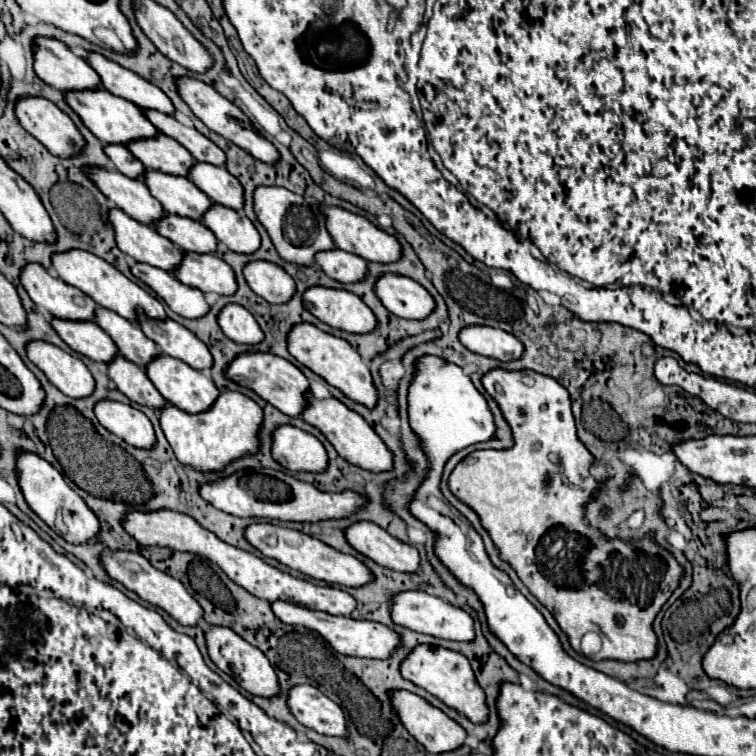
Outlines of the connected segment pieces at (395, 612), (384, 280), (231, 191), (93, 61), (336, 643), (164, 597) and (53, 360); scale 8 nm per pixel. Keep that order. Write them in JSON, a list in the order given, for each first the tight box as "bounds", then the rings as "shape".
[{"bounds":[389,590,475,642],"shape":[[[405,590],[405,592],[393,594],[389,602],[391,602],[391,620],[399,626],[409,628],[409,630],[431,634],[431,636],[437,636],[437,638],[457,640],[457,642],[467,642],[467,640],[473,640],[473,636],[475,636],[473,618],[465,610],[455,608],[455,606],[451,606],[449,602],[445,602],[437,596],[429,596],[427,592]]]},{"bounds":[375,274,435,320],"shape":[[[383,274],[375,282],[375,294],[381,304],[399,318],[421,320],[435,308],[431,294],[403,274]]]},{"bounds":[189,162,243,210],"shape":[[[195,162],[189,168],[189,180],[213,202],[229,206],[233,210],[243,208],[243,188],[239,180],[235,180],[235,176],[231,176],[223,166]]]},{"bounds":[87,52,173,114],"shape":[[[89,52],[87,62],[101,78],[101,84],[105,90],[109,90],[115,96],[121,96],[141,108],[159,110],[163,114],[173,114],[173,104],[167,100],[167,96],[149,80],[143,80],[135,72],[111,62],[99,52]]]},{"bounds":[271,600,399,658],"shape":[[[275,600],[271,602],[271,610],[273,614],[285,622],[285,624],[299,624],[305,626],[309,630],[319,632],[335,652],[345,654],[345,656],[361,656],[361,658],[387,658],[391,654],[391,650],[399,644],[399,636],[389,630],[387,626],[379,624],[379,622],[369,622],[369,620],[353,620],[351,616],[333,616],[327,612],[319,612],[319,610],[309,610],[305,606],[297,606],[291,602],[283,602],[283,600]]]},{"bounds":[99,550,201,626],"shape":[[[113,550],[113,552],[101,552],[99,554],[99,562],[101,566],[105,568],[105,572],[109,574],[109,578],[117,580],[119,584],[123,584],[127,590],[135,592],[141,600],[157,606],[157,608],[163,608],[165,612],[169,612],[175,620],[179,620],[181,624],[187,624],[187,626],[195,626],[199,624],[201,620],[201,608],[197,604],[197,600],[183,588],[183,584],[165,574],[165,572],[159,572],[157,568],[151,566],[151,562],[137,554],[137,552],[125,552],[125,550]]]},{"bounds":[25,340,95,398],"shape":[[[31,340],[25,346],[29,360],[45,372],[51,384],[55,384],[63,394],[71,398],[89,396],[95,388],[95,380],[87,366],[67,354],[65,350],[49,344],[45,340]]]}]

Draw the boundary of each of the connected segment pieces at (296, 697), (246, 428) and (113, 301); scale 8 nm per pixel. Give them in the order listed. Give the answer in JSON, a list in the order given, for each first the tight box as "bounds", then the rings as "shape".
[{"bounds":[287,684,347,736],"shape":[[[297,684],[287,692],[287,706],[303,726],[319,734],[327,736],[347,734],[341,708],[333,700],[329,700],[321,690],[309,684]]]},{"bounds":[159,392,261,470],"shape":[[[223,392],[209,410],[199,414],[183,412],[173,404],[159,408],[159,422],[175,456],[197,470],[221,470],[231,460],[257,452],[257,430],[261,420],[261,408],[241,392]]]},{"bounds":[51,248,167,324],"shape":[[[71,248],[71,250],[65,250],[65,252],[55,252],[51,256],[51,264],[53,264],[55,272],[59,274],[59,278],[63,282],[83,290],[99,306],[121,314],[123,318],[131,320],[133,324],[137,324],[135,310],[143,310],[149,318],[167,318],[165,312],[163,312],[163,304],[155,296],[145,292],[139,284],[135,284],[127,276],[123,276],[115,266],[111,266],[109,262],[105,262],[103,258],[99,258],[91,252],[85,252],[85,250],[79,250],[79,248]]]}]

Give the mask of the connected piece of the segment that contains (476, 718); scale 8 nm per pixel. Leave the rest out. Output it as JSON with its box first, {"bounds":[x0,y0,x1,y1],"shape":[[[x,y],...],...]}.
{"bounds":[401,644,487,722],"shape":[[[417,644],[407,658],[403,658],[401,666],[401,676],[421,688],[425,688],[427,692],[431,692],[433,696],[437,696],[439,700],[443,700],[447,706],[455,708],[457,712],[465,714],[471,722],[485,722],[487,720],[487,706],[485,706],[485,694],[483,690],[477,686],[473,670],[469,666],[469,660],[459,654],[453,652],[449,648],[433,648],[429,644]]]}

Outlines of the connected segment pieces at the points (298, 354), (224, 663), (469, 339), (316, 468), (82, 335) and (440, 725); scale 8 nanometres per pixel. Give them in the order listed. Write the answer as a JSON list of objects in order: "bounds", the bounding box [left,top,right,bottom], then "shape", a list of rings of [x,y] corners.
[{"bounds":[287,322,377,408],"shape":[[[301,322],[301,324],[291,326],[291,330],[287,334],[287,350],[303,366],[307,366],[309,370],[313,370],[321,378],[325,378],[331,386],[339,388],[351,400],[355,400],[359,404],[365,404],[369,408],[375,406],[375,402],[377,402],[377,390],[373,386],[369,366],[353,350],[353,346],[347,340],[343,340],[339,336],[333,336],[333,334],[327,334],[327,332],[319,330],[317,326],[309,324],[309,322]]]},{"bounds":[205,624,279,696],"shape":[[[209,624],[209,628],[205,630],[205,642],[207,642],[209,658],[215,662],[215,666],[221,672],[233,676],[235,682],[241,688],[245,688],[253,696],[273,696],[273,694],[279,692],[277,676],[275,676],[275,670],[269,664],[267,656],[259,648],[255,648],[253,644],[249,644],[247,640],[243,640],[237,632],[233,632],[231,628],[225,628],[225,626]]]},{"bounds":[459,326,523,360],"shape":[[[463,326],[459,340],[471,352],[491,356],[497,360],[513,360],[523,354],[523,344],[509,332],[491,326]]]},{"bounds":[271,424,327,472],"shape":[[[281,424],[271,434],[271,456],[293,472],[323,472],[327,466],[327,452],[323,444],[289,424]]]},{"bounds":[51,318,117,364],"shape":[[[51,318],[53,330],[61,336],[61,340],[75,352],[107,364],[111,356],[117,356],[115,342],[95,324],[95,322],[81,322],[81,320],[63,320]]]},{"bounds":[389,690,467,754],"shape":[[[391,690],[389,700],[393,706],[393,712],[399,716],[401,724],[407,728],[407,732],[419,744],[423,744],[429,752],[433,752],[433,754],[435,752],[447,752],[447,750],[453,750],[453,748],[463,744],[463,740],[467,736],[465,730],[455,720],[451,720],[447,714],[443,714],[439,708],[429,704],[425,698],[413,694],[413,692],[407,692],[407,690]]]}]

